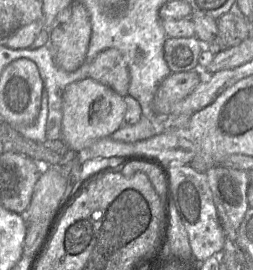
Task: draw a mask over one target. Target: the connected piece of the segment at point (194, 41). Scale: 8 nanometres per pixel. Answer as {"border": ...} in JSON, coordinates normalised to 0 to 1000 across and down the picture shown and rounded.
{"border":[[[771,137],[660,141],[648,159],[648,215],[680,270],[787,256],[787,204],[806,167]]]}

